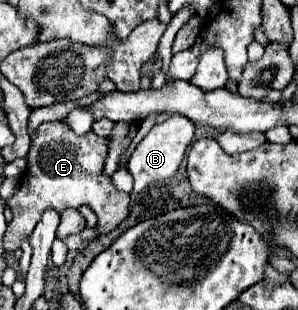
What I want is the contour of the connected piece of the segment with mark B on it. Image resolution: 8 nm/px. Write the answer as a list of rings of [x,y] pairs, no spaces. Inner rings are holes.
[[[171,114],[163,124],[155,124],[149,130],[149,134],[137,144],[137,148],[133,150],[129,164],[127,164],[127,168],[135,180],[133,192],[141,192],[145,186],[149,186],[153,182],[171,178],[179,170],[179,166],[185,158],[185,150],[193,142],[193,136],[195,136],[195,124],[181,114]]]

